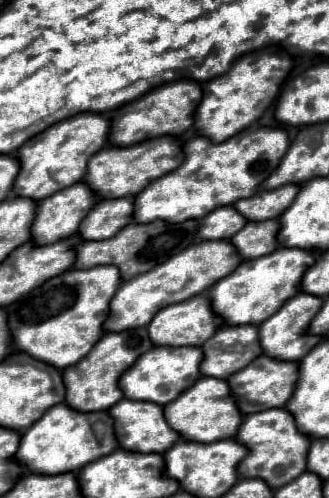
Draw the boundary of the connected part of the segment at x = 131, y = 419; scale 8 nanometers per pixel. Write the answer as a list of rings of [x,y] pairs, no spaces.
[[[123,398],[109,408],[109,416],[115,422],[115,438],[123,450],[143,452],[143,454],[163,454],[179,440],[179,434],[175,434],[175,430],[167,426],[163,418],[163,408],[159,404],[135,402]]]

